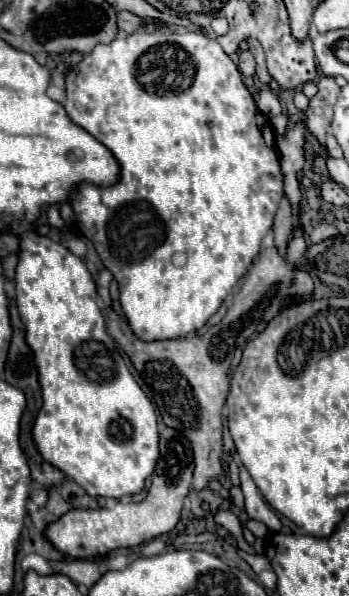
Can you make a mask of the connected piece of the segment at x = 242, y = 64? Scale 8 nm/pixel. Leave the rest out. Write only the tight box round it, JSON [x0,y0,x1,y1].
[239,50,255,76]

